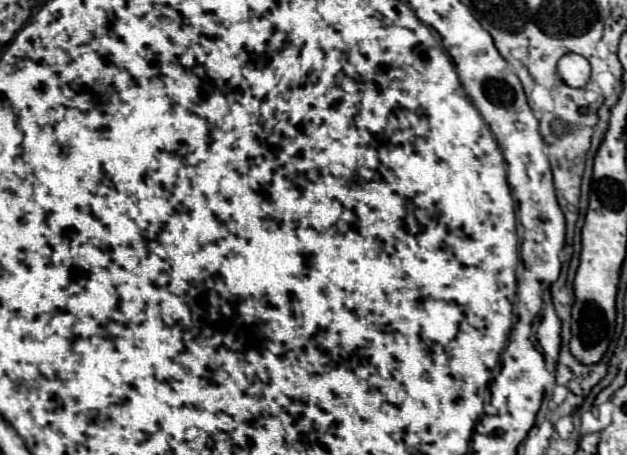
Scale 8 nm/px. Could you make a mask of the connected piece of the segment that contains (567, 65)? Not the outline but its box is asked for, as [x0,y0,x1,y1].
[557,54,591,88]

